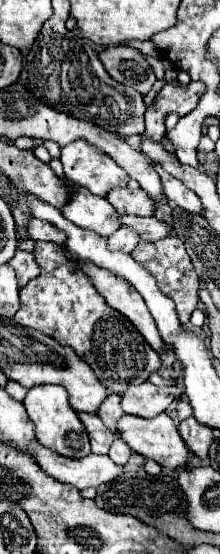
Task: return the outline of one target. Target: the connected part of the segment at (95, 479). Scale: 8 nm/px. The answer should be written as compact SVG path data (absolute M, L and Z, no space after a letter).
M33 443L31 451L37 459L37 465L61 483L69 483L77 489L85 487L99 487L117 479L123 473L123 467L111 463L107 455L87 455L83 459L67 459L63 455L53 453L51 449L43 447L41 443Z

